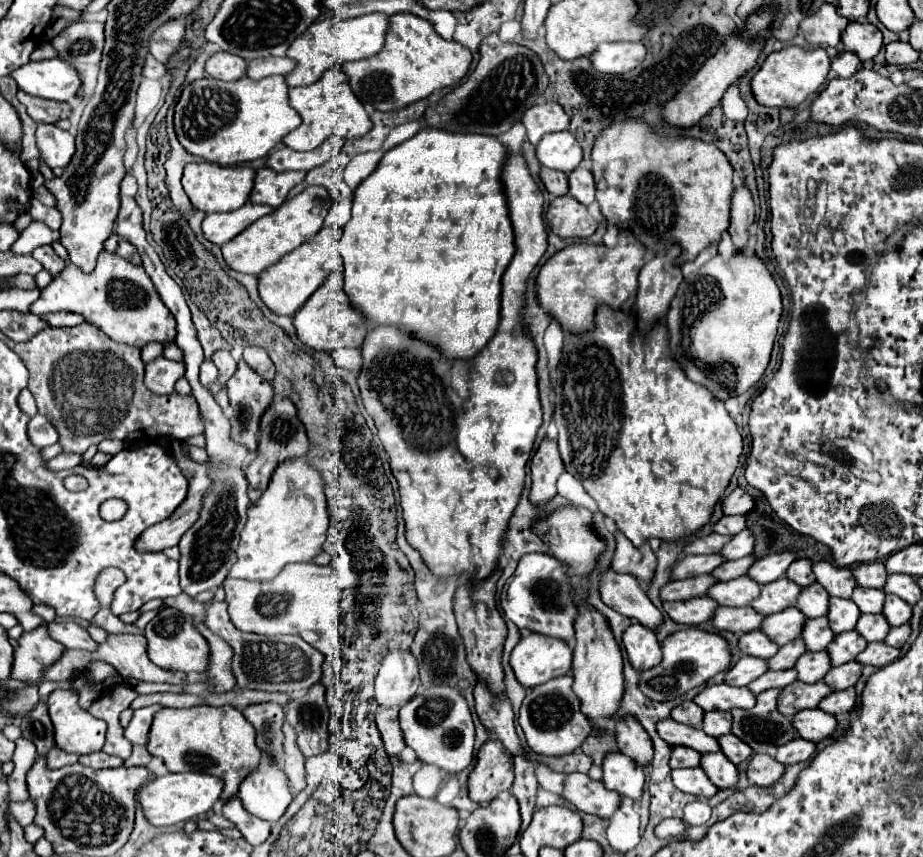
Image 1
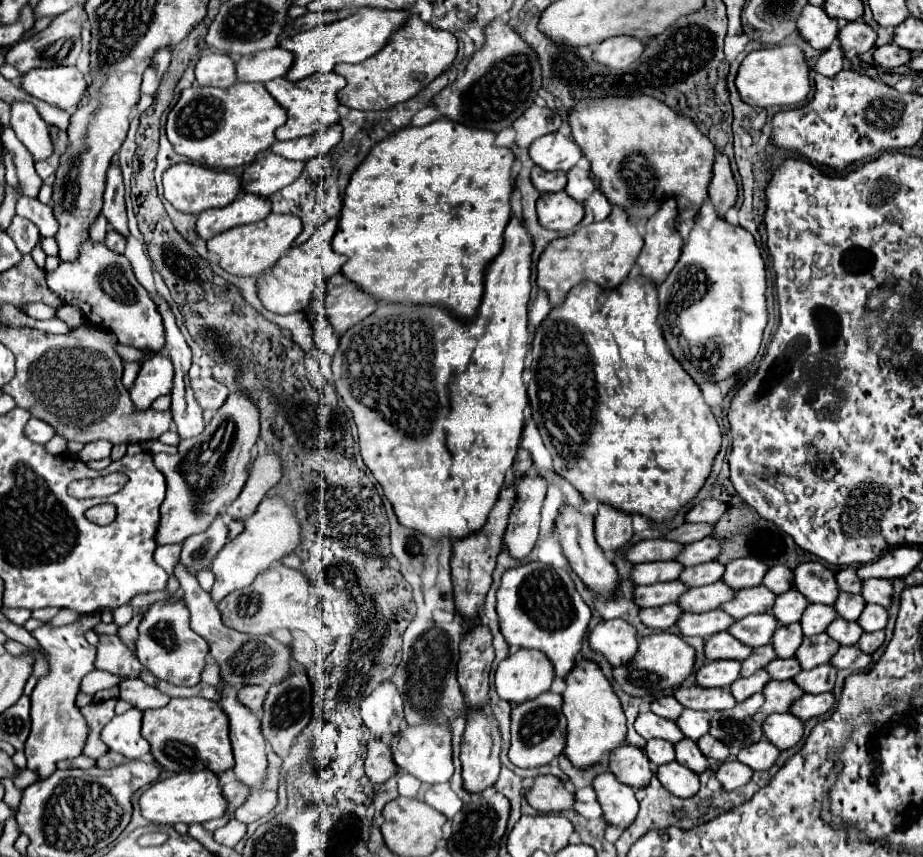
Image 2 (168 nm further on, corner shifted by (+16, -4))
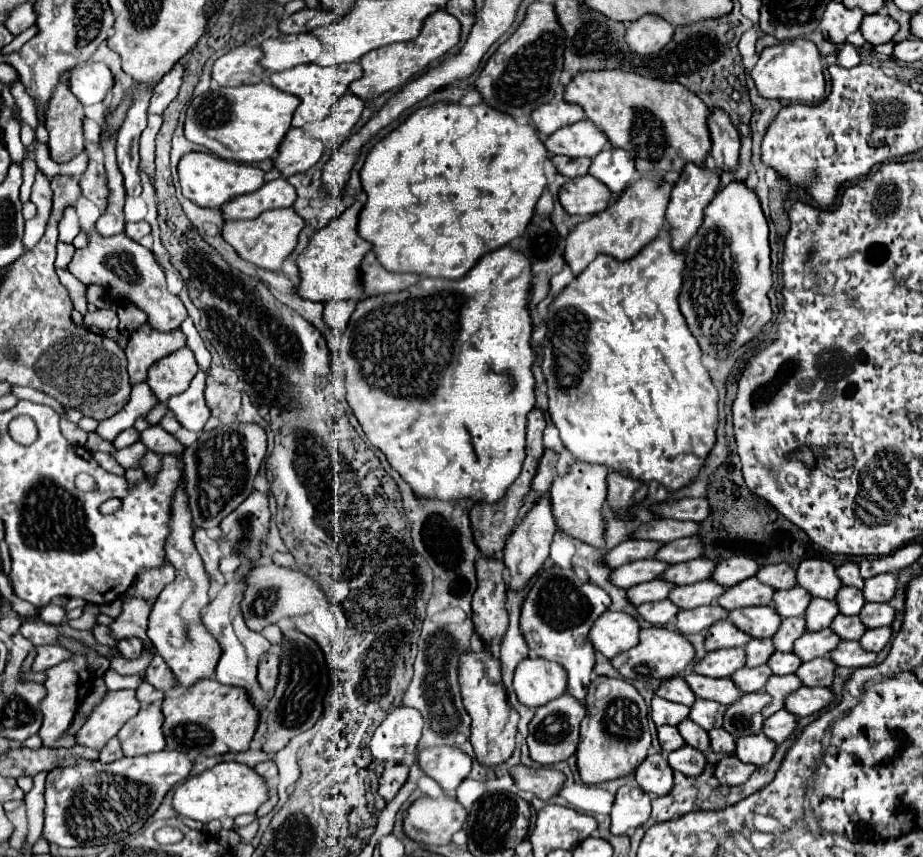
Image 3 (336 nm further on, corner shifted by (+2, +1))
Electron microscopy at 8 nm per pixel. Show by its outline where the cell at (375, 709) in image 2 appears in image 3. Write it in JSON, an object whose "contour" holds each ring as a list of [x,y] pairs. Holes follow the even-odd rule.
{"contour":[[[398,706],[376,728],[370,750],[382,764],[410,764],[420,740],[422,716],[414,708]]]}

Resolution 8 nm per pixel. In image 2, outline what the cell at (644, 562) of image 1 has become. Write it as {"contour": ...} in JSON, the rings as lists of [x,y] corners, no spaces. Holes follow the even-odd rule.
{"contour":[[[598,505],[594,519],[594,539],[602,551],[618,551],[632,537],[632,519],[608,505]]]}

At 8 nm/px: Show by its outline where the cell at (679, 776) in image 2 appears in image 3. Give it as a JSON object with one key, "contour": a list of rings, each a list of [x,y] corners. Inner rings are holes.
{"contour":[[[682,746],[668,754],[668,762],[672,770],[678,770],[686,776],[700,776],[700,772],[706,766],[706,756],[700,750],[694,750],[692,746]]]}

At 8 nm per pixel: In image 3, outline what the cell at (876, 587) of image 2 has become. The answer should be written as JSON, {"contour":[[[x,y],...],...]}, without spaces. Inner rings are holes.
{"contour":[[[878,574],[864,580],[862,594],[866,602],[888,602],[896,592],[896,576],[894,574]]]}

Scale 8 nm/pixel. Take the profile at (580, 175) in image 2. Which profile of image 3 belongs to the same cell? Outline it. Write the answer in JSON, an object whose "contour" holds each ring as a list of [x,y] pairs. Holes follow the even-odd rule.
{"contour":[[[610,146],[610,150],[602,150],[598,156],[594,156],[590,164],[590,174],[604,182],[612,192],[622,192],[632,176],[636,176],[634,158],[630,158],[626,150]]]}

